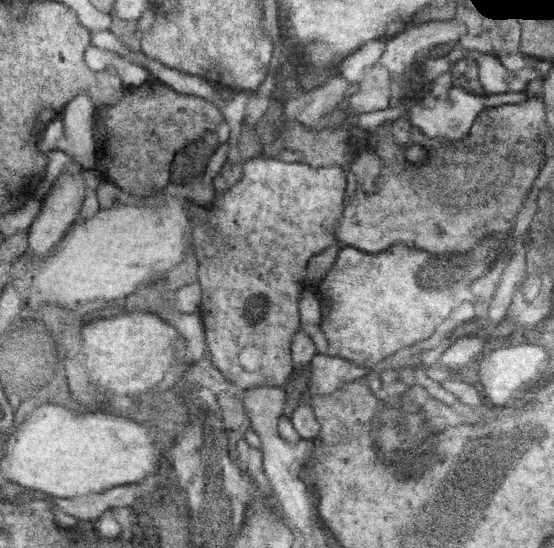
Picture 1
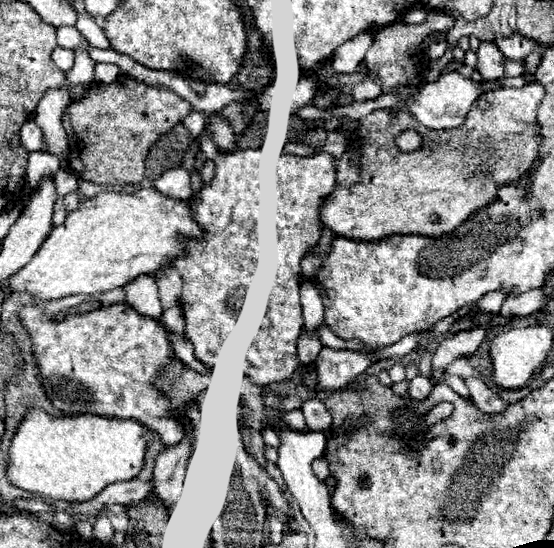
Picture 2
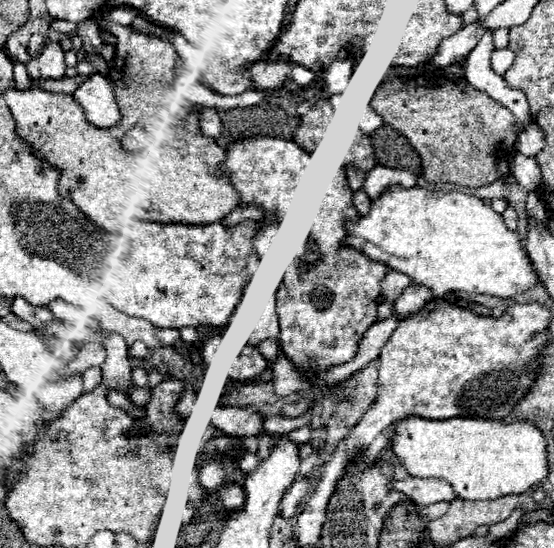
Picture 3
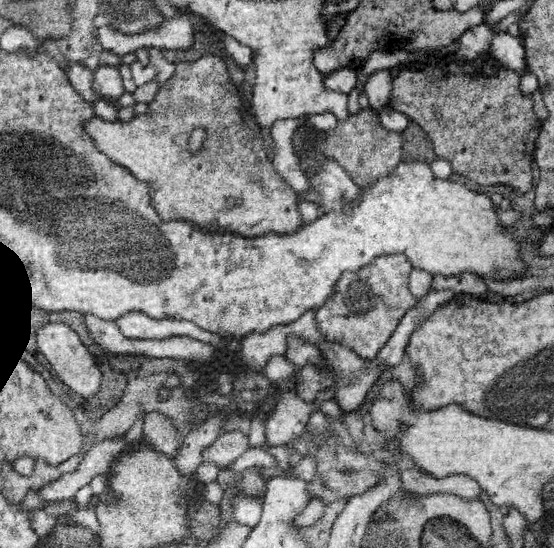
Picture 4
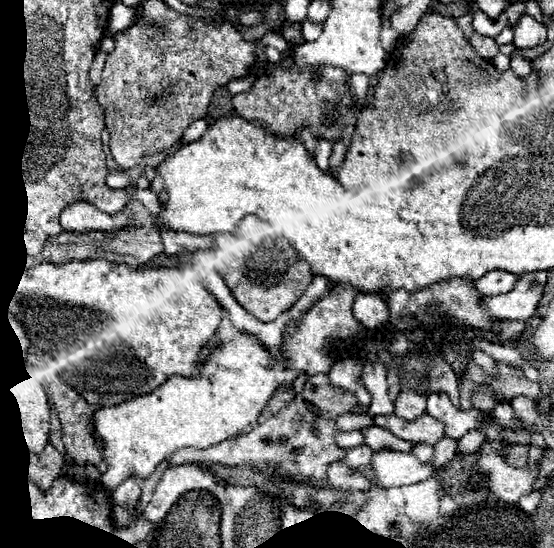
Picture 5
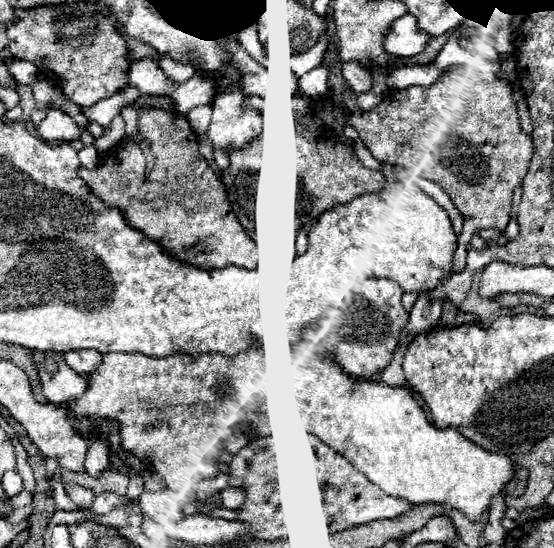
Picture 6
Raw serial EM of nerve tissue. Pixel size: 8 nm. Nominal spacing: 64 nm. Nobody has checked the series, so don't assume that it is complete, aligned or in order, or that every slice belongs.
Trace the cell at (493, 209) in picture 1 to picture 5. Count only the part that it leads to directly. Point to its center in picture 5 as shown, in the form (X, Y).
(412, 131)

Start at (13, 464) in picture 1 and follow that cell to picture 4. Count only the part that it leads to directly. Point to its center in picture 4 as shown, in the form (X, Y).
(513, 462)

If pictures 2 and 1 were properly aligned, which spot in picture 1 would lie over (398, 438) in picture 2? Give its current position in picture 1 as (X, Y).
(389, 450)

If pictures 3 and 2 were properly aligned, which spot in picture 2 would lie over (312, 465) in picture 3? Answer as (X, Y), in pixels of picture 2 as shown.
(271, 472)

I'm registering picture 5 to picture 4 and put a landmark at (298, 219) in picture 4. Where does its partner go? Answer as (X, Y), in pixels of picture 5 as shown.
(346, 174)

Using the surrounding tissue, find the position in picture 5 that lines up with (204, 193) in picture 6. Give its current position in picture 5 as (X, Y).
(384, 109)

